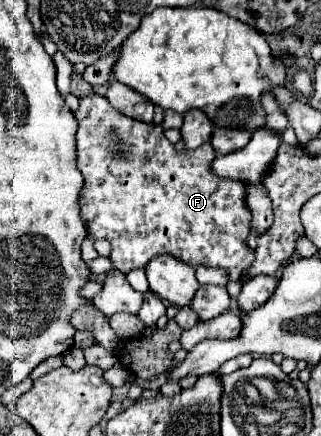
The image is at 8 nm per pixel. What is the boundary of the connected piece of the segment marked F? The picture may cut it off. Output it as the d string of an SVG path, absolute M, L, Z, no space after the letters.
M90 94L80 100L80 108L74 112L80 124L76 134L78 170L84 176L78 204L88 234L94 240L106 238L112 244L110 260L122 274L144 268L148 260L158 254L168 254L184 264L190 264L192 268L222 268L228 274L228 280L242 280L254 262L254 254L246 244L250 232L250 210L244 202L246 184L240 180L224 180L210 172L210 164L216 158L210 144L202 144L196 150L184 150L180 154L164 136L162 126L146 128L142 122L112 110L114 108L108 104L106 96Z

